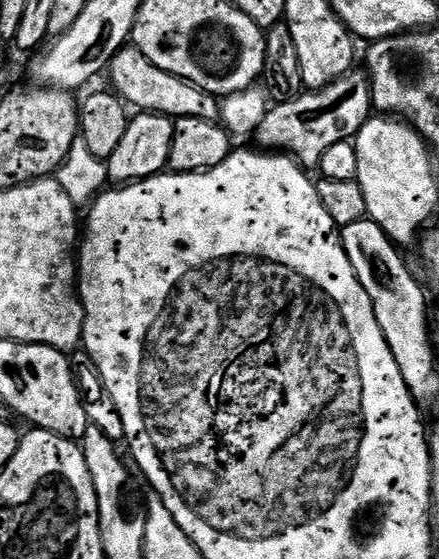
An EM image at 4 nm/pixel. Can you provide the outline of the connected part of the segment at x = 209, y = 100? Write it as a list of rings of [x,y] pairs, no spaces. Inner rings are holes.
[[[126,46],[115,54],[109,63],[107,76],[113,79],[112,91],[116,92],[126,105],[132,106],[141,112],[157,112],[160,116],[176,118],[203,118],[204,120],[217,120],[221,114],[218,97],[205,92],[199,86],[188,84],[183,78],[175,74],[167,74],[159,70],[144,56],[138,48]]]

